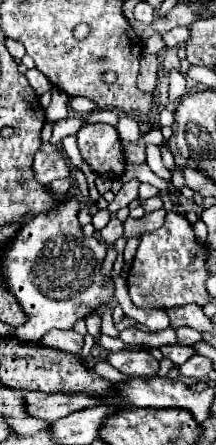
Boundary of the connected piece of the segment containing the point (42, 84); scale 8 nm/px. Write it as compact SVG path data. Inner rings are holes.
M34 68L34 70L28 70L28 72L26 72L26 78L28 78L30 86L34 88L34 92L36 92L38 96L42 96L44 92L50 92L50 90L52 90L52 84L48 82L48 78L42 76L36 68Z

